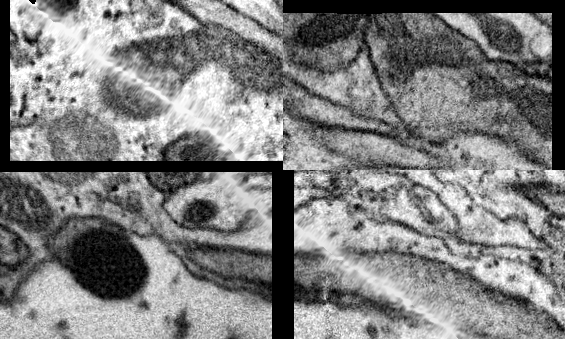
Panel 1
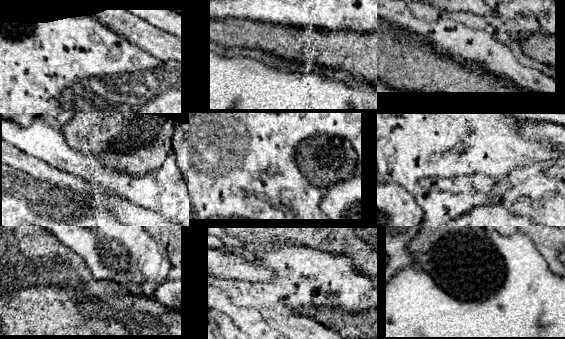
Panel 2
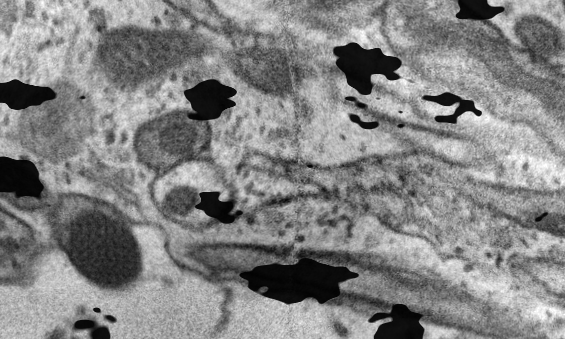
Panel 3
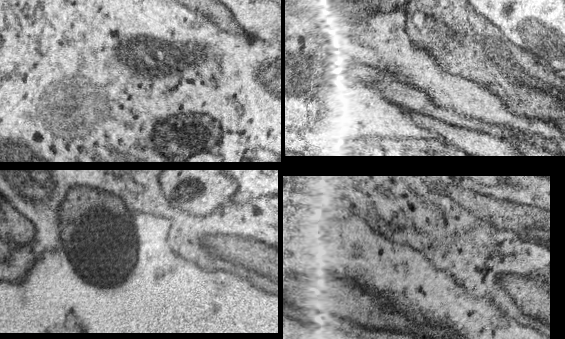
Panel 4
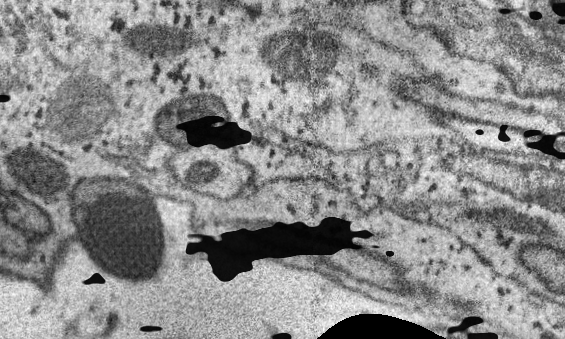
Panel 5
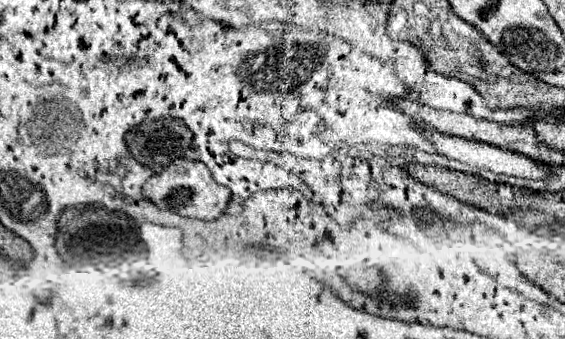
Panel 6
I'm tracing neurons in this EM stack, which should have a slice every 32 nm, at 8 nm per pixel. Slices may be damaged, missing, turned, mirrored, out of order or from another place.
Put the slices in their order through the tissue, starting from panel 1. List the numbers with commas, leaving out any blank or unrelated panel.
1, 2, 3, 4, 5, 6

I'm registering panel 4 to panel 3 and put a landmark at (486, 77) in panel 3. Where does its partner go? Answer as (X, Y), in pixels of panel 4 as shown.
(494, 76)

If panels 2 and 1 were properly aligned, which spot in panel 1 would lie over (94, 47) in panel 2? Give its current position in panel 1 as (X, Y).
(137, 11)

